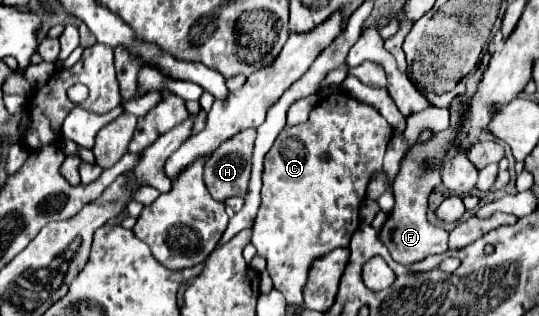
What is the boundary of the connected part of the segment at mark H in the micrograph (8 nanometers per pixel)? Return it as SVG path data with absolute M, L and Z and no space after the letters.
M254 128L242 130L242 134L222 142L206 162L204 178L214 200L226 200L230 196L246 198L252 170L254 138Z

